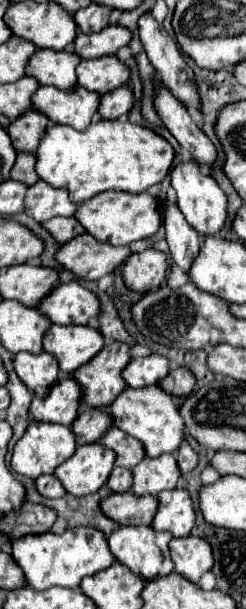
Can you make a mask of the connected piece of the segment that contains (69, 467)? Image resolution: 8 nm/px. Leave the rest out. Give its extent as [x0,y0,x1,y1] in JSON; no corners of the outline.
[54,443,116,497]

